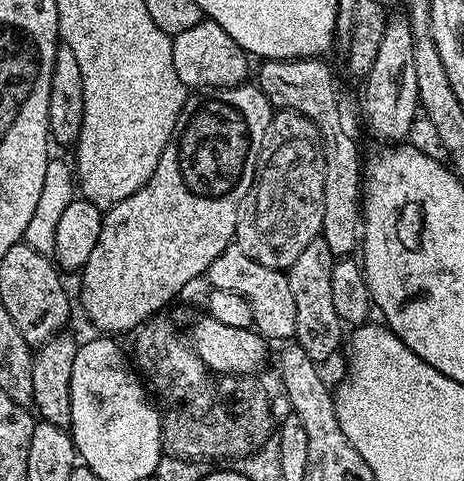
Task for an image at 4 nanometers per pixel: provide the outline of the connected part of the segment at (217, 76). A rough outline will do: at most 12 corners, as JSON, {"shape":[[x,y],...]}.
{"shape":[[214,19],[172,36],[187,89],[239,87],[250,56]]}

